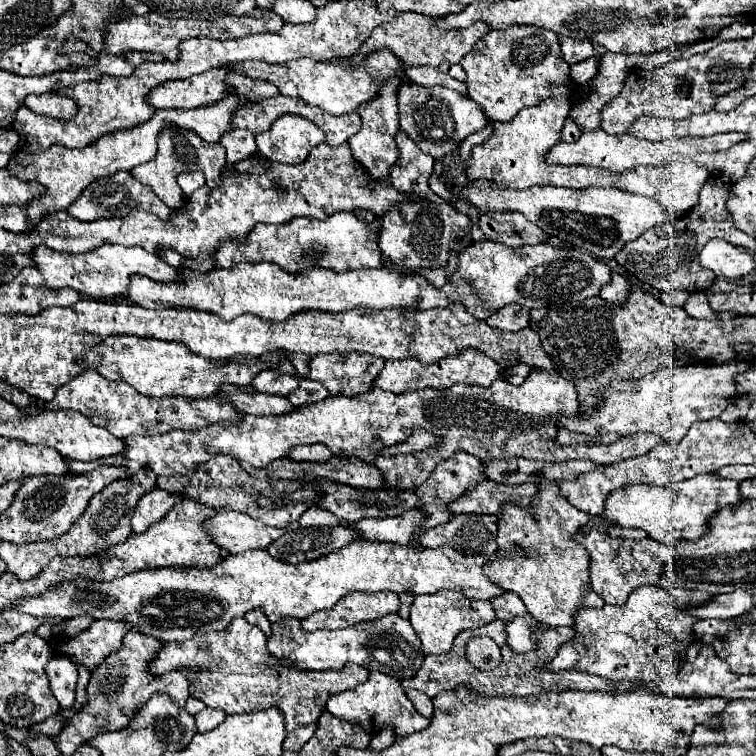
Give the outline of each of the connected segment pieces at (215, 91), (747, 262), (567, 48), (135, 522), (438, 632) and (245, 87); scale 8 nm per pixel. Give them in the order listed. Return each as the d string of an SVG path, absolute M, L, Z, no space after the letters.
M211 71L199 77L189 77L187 81L169 81L165 85L155 87L147 95L147 103L155 109L195 109L199 105L211 105L211 101L219 101L223 93L229 93L229 85L225 83L227 71Z
M711 239L703 247L699 255L699 263L711 269L717 277L727 277L727 279L741 279L755 269L755 261L751 253L733 247L723 239Z
M565 39L561 41L561 55L563 59L573 65L579 61L585 61L595 55L591 41L579 41L579 39Z
M155 487L151 493L147 493L147 497L143 497L143 501L139 501L135 513L131 515L133 533L145 533L153 523L161 521L179 499L179 495L171 495Z
M441 589L439 593L433 593L433 595L415 597L413 605L411 605L411 617L409 617L417 637L423 643L425 655L449 653L453 647L453 639L459 631L481 627L485 623L491 623L493 619L495 619L495 611L489 601L467 599L455 589Z
M229 73L229 79L231 79L231 85L233 85L239 93L243 93L249 101L253 101L253 103L257 103L257 101L261 101L261 99L265 99L265 97L271 97L271 95L277 95L277 93L279 93L279 91L275 89L275 85L265 83L265 81L261 81L261 79L249 79L249 77L237 75L237 73Z

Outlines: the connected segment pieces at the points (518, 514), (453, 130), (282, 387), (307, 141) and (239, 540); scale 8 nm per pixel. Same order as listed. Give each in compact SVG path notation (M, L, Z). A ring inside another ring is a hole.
M543 481L541 491L537 493L535 501L527 509L519 509L513 505L505 505L505 511L499 515L499 531L497 531L497 545L499 545L499 557L491 563L487 563L487 569L483 569L491 581L497 581L497 585L503 585L503 589L513 591L519 595L519 599L525 603L527 611L541 623L559 627L559 625L571 625L573 613L581 607L603 607L605 601L591 589L589 583L589 553L587 549L577 543L573 537L587 525L589 513L579 511L573 507L561 493L555 481ZM515 545L523 545L523 549L535 549L539 553L539 561L535 557L515 557L511 549Z
M411 85L411 89L403 89L397 93L399 101L399 123L401 129L419 145L419 149L433 159L449 155L465 137L481 131L489 125L483 109L471 101L471 97L459 95L457 91L445 87L423 87Z
M265 369L257 373L257 377L251 381L255 391L259 393L271 393L271 395L289 395L291 391L297 389L299 381L295 377L281 373L279 369Z
M281 115L267 131L255 137L261 156L285 164L304 162L311 149L325 141L321 129L299 115Z
M221 509L211 521L207 521L207 531L215 537L215 543L229 553L243 553L249 549L267 549L283 533L299 529L299 523L291 523L285 529L269 527L239 511Z

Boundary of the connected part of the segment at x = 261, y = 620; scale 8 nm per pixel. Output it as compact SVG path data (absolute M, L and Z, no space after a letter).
M251 611L245 615L245 619L251 623L251 625L257 625L267 637L271 637L271 623L267 621L264 613L259 613L259 611Z

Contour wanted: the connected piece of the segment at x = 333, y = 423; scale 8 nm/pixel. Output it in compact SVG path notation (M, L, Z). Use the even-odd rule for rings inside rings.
M533 371L527 377L527 381L519 387L511 385L509 381L497 379L489 387L457 383L457 385L451 385L447 389L407 391L403 395L385 393L383 389L371 389L371 391L367 391L363 395L355 395L355 397L337 395L337 397L329 397L321 403L311 403L311 405L305 405L305 407L297 407L295 413L285 413L283 417L279 417L279 415L267 415L267 417L245 415L241 425L219 423L219 425L211 425L209 429L201 429L201 431L195 431L195 433L171 431L171 433L155 435L155 437L147 437L147 435L127 437L127 439L123 439L123 441L127 441L127 449L123 449L123 453L113 457L113 467L125 467L127 477L133 477L143 467L149 467L157 475L191 475L199 469L199 465L207 463L213 455L229 455L237 461L247 461L249 465L261 469L261 467L267 467L271 461L285 457L287 451L291 451L297 445L323 443L331 449L333 455L357 457L357 459L363 459L363 461L371 461L373 465L377 465L381 469L383 477L387 477L391 487L415 489L415 487L419 487L427 481L427 477L433 473L437 463L449 459L457 451L471 453L477 459L481 459L483 463L493 461L493 459L525 457L525 459L539 459L539 461L547 461L547 463L559 463L559 461L567 461L567 459L591 459L591 461L599 461L601 465L607 465L607 463L619 463L623 459L639 457L639 455L651 451L655 445L659 445L659 439L653 433L635 433L635 435L619 437L611 445L557 447L555 435L557 435L559 429L555 429L555 425L551 425L551 413L575 413L577 407L579 405L577 405L575 385L567 379L563 379L559 373L549 373L549 371ZM413 427L423 427L429 433L435 433L437 437L443 437L443 441L439 445L435 445L427 451L415 453L415 455L399 455L399 457L389 457L389 459L379 455L383 447L405 441Z

